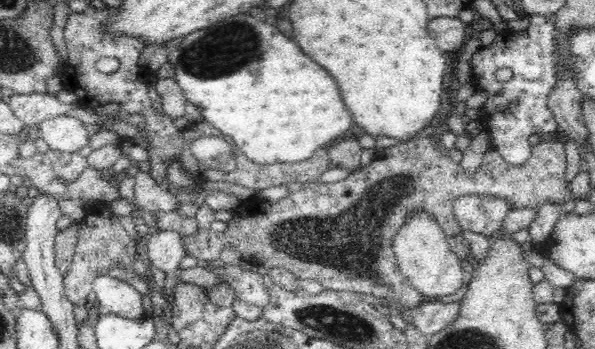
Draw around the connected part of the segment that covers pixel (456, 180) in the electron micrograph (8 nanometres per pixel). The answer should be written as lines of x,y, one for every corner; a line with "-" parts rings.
416,137
415,139
410,139
402,144
396,144
396,146
390,146
390,148
386,150
382,150
379,152
379,155
368,165
361,168
359,171
352,172
352,174
348,175
344,180
340,180
332,183
316,183
316,180
306,182
305,187
303,189
299,189
296,191
289,191
290,194
286,196
286,198
282,198
279,202
266,202
264,200
260,200
256,204
252,204
250,201
244,201
239,204
233,211
231,220
226,221
226,230
221,233
215,232
208,227
198,228
198,230
193,235
183,235
183,245
185,254
188,256
195,256
198,259
204,259
207,261
220,259
220,253
226,248
226,246
231,246
236,252
240,252
241,258
244,261
254,262
258,265
263,265
268,269
271,268
286,268
286,270
290,270
292,274
295,274
298,278
312,278
312,280
316,280
316,282
320,282
324,289
328,290
336,290
340,292
351,292
351,293
360,293
360,294
372,294
376,296
376,298
389,298
392,300
390,304
390,308
387,309
387,312
394,312
394,310
401,311
402,309
411,309
412,307
417,307
419,304
422,304
424,300
423,294
420,291
417,291
412,285
409,284
409,280
401,273
397,258
395,257
395,252
393,249
393,238
394,235
403,227
404,221
406,218
410,218
412,214
416,214
416,212
426,212
430,214
434,219
436,219
436,223
442,227
444,233
446,233
447,237
456,236
456,234
460,234
463,232
463,228
458,225
456,222
456,218
453,212
453,203
462,196
465,195
477,195
480,197
495,197
502,198
510,203
510,207
512,209
538,209
542,204
546,202
552,203
566,203
573,198
572,191
570,189
570,185
568,185
568,180
566,180
566,155
564,153
565,145
562,142
554,142
551,140
550,142
540,142
536,144
532,148
531,157
520,166
510,165
504,161
504,159
500,156
498,151
488,150
486,154
483,156
483,160
480,162
480,166
474,172
468,172
462,168
459,164
454,162
454,160
450,159
448,156
448,150
441,146
441,142
435,142
432,137
426,138

